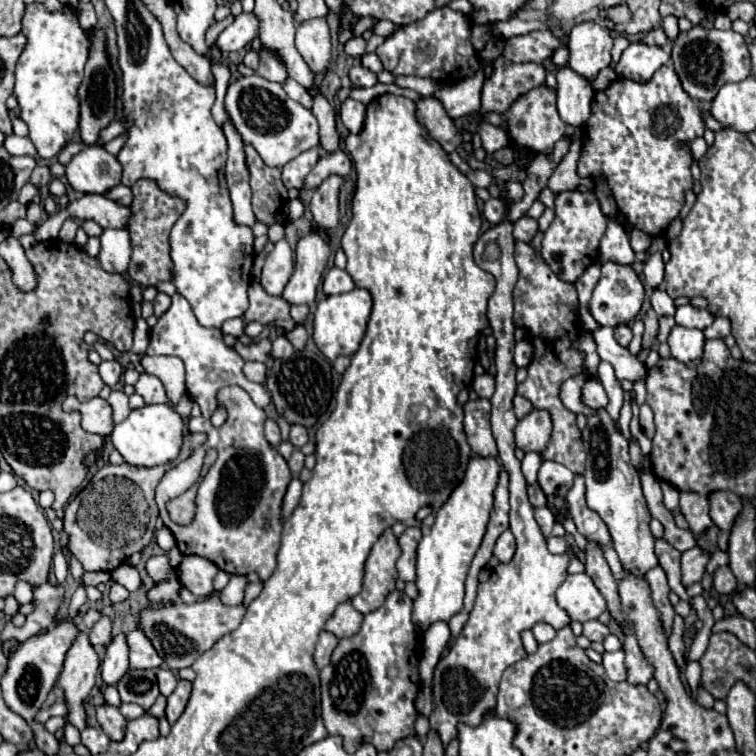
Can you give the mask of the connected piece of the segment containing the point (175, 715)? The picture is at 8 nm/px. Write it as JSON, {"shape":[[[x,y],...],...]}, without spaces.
{"shape":[[[178,680],[178,686],[176,686],[176,690],[168,696],[168,706],[166,706],[166,718],[168,718],[170,724],[174,724],[174,722],[182,716],[186,704],[188,704],[190,694],[192,694],[192,682],[188,682],[188,680]]]}

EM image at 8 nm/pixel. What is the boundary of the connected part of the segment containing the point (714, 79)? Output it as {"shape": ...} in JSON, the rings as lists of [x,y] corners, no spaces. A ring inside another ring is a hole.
{"shape":[[[700,26],[690,28],[688,32],[680,32],[674,40],[672,48],[672,62],[674,70],[682,82],[682,88],[698,100],[712,102],[718,90],[726,82],[740,82],[752,74],[750,52],[742,36],[734,30],[704,30]],[[726,66],[726,68],[724,68]]]}

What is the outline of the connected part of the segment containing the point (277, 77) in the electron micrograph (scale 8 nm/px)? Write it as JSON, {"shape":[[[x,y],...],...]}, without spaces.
{"shape":[[[266,50],[260,52],[260,66],[258,66],[256,72],[258,72],[262,78],[272,80],[272,82],[280,82],[280,84],[288,78],[284,64],[280,64],[280,60],[276,60],[276,56],[272,56],[272,54],[266,52]]]}

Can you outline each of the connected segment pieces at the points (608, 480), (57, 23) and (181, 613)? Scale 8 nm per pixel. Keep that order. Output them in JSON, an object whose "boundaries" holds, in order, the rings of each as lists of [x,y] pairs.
{"boundaries":[[[[596,408],[594,414],[588,416],[586,430],[582,430],[582,440],[586,450],[584,478],[588,506],[608,524],[614,550],[618,552],[622,566],[630,572],[646,574],[658,564],[658,558],[654,554],[654,536],[648,528],[650,512],[644,504],[640,474],[628,456],[628,440],[618,432],[606,408]]],[[[28,4],[22,18],[22,34],[26,36],[24,52],[16,64],[14,96],[20,106],[20,118],[26,122],[36,152],[50,160],[72,140],[80,126],[78,88],[84,76],[84,64],[90,54],[90,32],[78,22],[74,8],[48,12],[44,4]]],[[[220,570],[214,578],[214,596],[204,600],[204,602],[196,602],[196,604],[164,604],[160,608],[148,608],[140,614],[140,628],[144,630],[144,634],[152,640],[156,652],[160,654],[160,658],[168,664],[168,668],[172,670],[180,670],[190,666],[196,656],[200,656],[200,652],[206,652],[220,636],[226,636],[228,632],[236,630],[242,616],[244,616],[244,606],[224,606],[219,599],[219,592],[228,584],[230,574]]]]}

